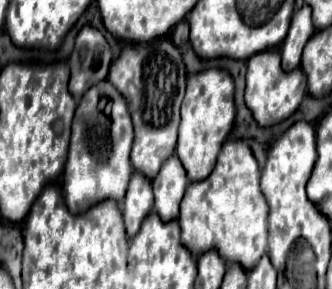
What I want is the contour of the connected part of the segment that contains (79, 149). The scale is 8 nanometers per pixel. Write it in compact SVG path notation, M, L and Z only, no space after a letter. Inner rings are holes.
M102 80L82 96L72 122L70 152L62 174L64 198L72 212L84 212L84 208L106 198L114 198L116 202L124 200L130 174L134 172L130 164L130 148L132 122L126 100L108 80Z

